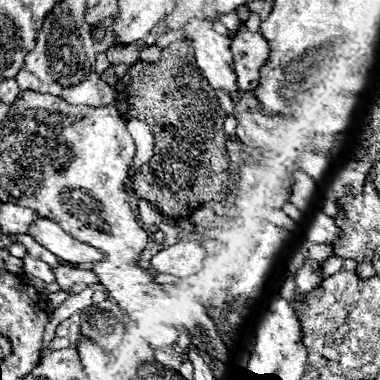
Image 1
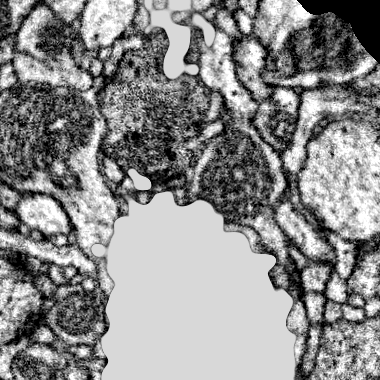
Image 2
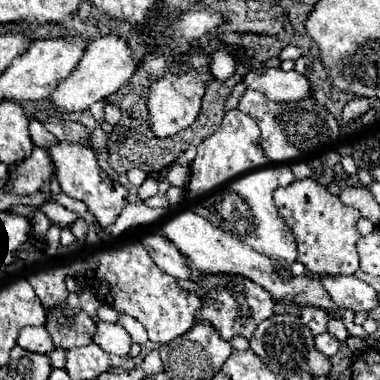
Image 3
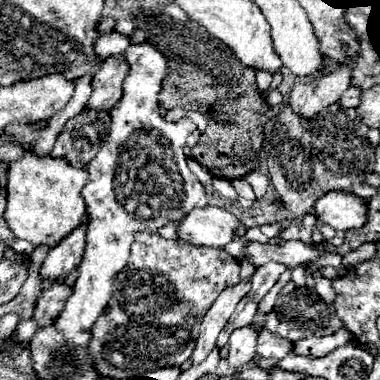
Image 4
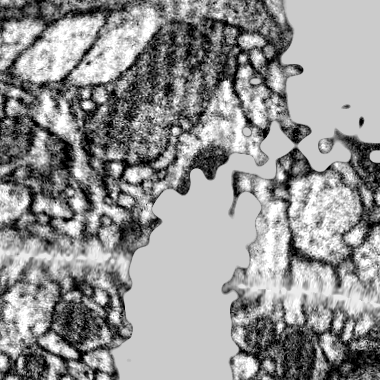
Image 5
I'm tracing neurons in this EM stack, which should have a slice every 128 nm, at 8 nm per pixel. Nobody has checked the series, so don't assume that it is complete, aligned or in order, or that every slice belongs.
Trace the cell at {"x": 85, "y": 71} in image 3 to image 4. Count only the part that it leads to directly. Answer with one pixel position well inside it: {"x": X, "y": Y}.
{"x": 231, "y": 15}

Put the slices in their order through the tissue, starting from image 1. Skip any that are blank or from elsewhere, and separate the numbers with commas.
1, 2, 4, 5, 3

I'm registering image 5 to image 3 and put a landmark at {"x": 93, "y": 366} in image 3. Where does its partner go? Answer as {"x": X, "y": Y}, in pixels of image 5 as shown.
{"x": 103, "y": 378}

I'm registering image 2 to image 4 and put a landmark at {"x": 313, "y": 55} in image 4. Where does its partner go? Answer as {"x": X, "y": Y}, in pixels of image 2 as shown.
{"x": 63, "y": 43}

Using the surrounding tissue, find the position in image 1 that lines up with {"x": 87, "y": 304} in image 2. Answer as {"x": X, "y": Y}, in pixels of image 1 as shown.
{"x": 100, "y": 315}

